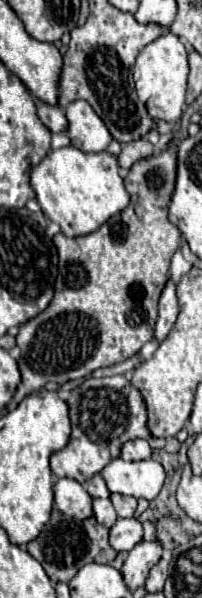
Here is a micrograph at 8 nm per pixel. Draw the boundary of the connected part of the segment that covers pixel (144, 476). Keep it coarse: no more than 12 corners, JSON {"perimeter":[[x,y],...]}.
{"perimeter":[[114,459],[104,467],[110,493],[154,499],[166,471],[154,459]]}

